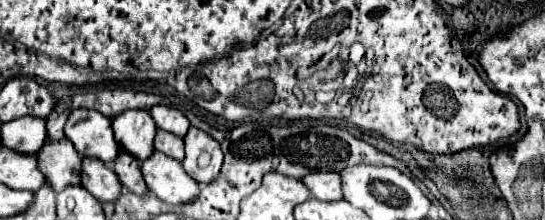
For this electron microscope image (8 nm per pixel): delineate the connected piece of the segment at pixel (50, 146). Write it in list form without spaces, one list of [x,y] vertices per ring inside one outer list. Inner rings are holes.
[[[48,139],[36,153],[36,159],[40,171],[48,177],[48,181],[58,193],[64,191],[68,183],[80,185],[78,175],[80,175],[82,159],[68,139],[60,139],[60,141]]]

